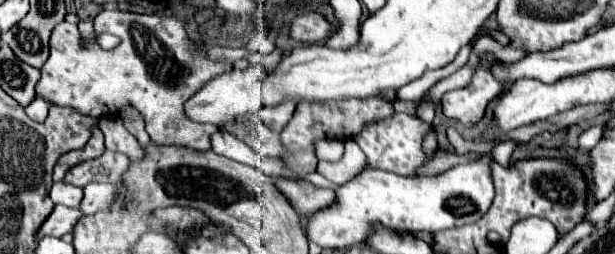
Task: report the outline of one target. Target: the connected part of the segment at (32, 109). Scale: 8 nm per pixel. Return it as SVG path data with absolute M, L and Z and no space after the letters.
M35 98L35 100L25 108L25 112L27 112L27 116L29 116L31 120L35 120L35 122L45 122L45 118L47 118L47 108L49 108L49 104L43 102L43 98Z

